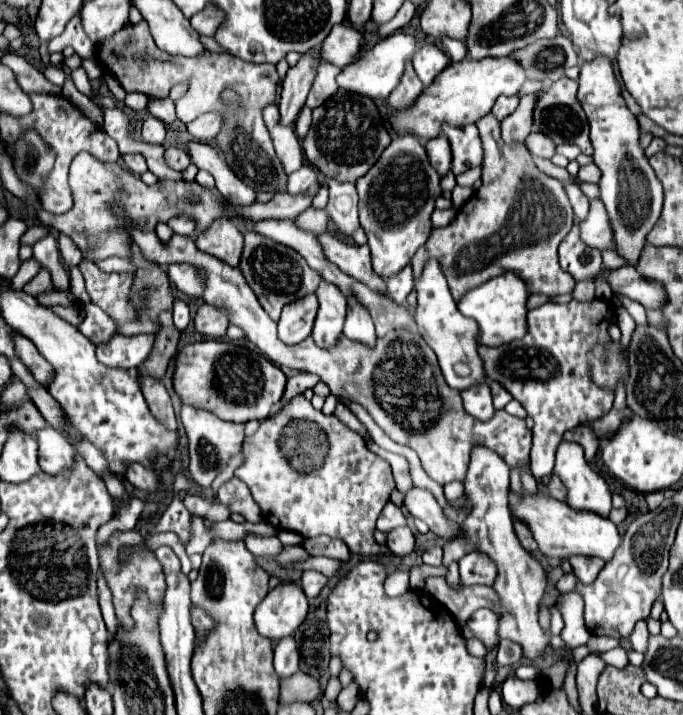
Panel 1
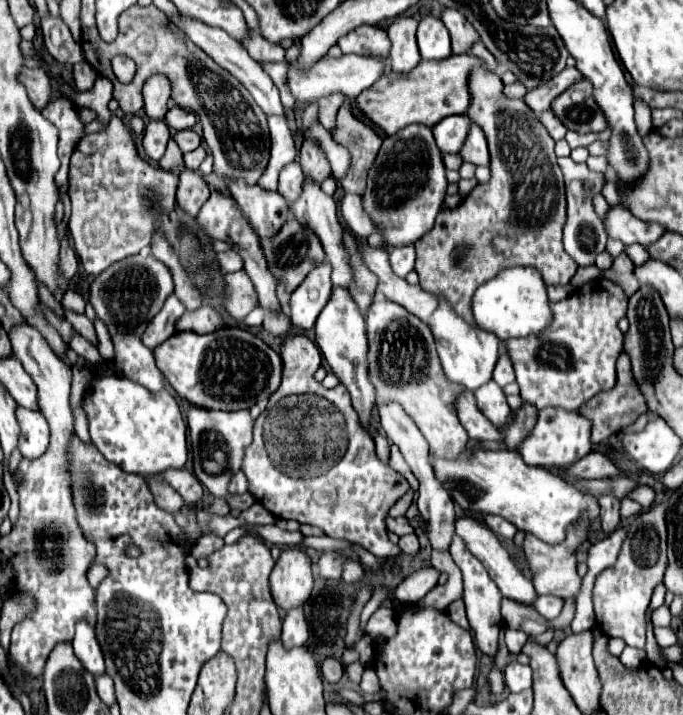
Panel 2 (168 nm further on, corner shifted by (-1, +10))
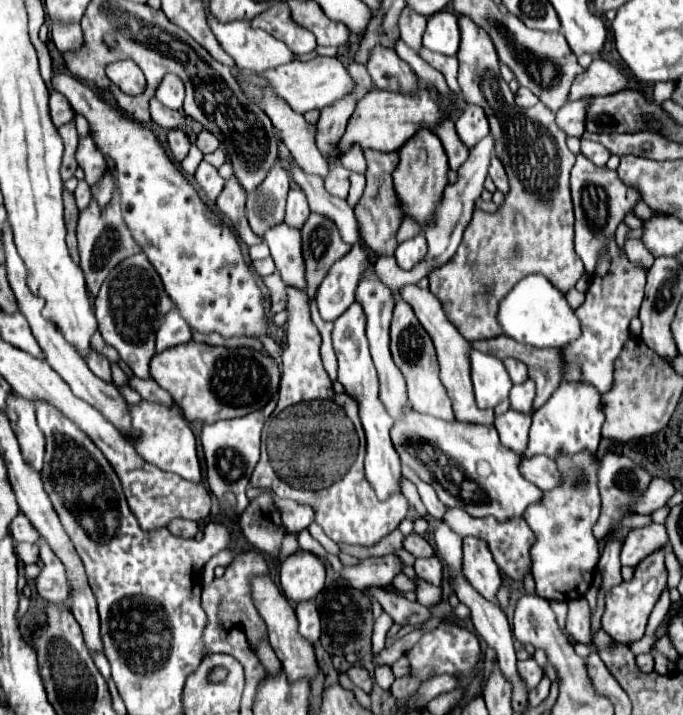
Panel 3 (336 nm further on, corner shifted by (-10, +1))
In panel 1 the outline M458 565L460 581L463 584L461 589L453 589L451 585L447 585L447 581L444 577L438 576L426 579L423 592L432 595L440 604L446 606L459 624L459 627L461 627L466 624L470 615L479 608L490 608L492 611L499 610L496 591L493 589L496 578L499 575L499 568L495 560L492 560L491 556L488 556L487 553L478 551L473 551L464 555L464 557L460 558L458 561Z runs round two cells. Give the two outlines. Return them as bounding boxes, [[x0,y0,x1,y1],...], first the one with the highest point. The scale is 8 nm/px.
[[458,551,499,587],[423,577,498,627]]

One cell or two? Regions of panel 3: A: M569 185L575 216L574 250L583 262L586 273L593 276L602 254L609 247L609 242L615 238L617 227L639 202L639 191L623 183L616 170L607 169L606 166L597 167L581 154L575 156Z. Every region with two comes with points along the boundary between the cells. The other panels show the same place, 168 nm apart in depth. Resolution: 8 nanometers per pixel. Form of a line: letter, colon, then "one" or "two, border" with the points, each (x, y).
A: one

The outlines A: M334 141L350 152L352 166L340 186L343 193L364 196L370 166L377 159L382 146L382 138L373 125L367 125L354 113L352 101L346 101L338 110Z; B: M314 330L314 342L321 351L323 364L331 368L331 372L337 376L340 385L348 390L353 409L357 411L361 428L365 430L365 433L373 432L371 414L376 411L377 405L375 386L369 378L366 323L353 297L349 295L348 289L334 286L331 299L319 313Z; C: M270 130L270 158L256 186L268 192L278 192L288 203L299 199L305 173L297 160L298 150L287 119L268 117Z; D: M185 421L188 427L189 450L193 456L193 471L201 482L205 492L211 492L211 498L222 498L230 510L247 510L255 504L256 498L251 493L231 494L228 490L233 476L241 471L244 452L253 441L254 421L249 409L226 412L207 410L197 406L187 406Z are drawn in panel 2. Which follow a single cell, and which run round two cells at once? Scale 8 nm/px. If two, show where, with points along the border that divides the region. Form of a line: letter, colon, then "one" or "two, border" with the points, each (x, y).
A: one
B: one
C: two, border (296, 160), (291, 161), (278, 174), (276, 191)
D: one

